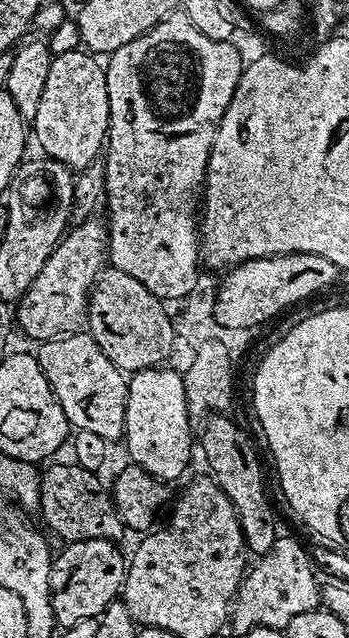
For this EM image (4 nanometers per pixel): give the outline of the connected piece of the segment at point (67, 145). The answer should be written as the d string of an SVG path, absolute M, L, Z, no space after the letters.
M82 48L64 53L56 53L51 58L49 77L45 81L45 89L37 106L37 115L33 122L33 137L39 140L42 152L48 157L57 159L72 171L78 171L91 164L100 156L107 140L109 127L109 91L107 90L107 74L104 66L95 61L90 52Z

